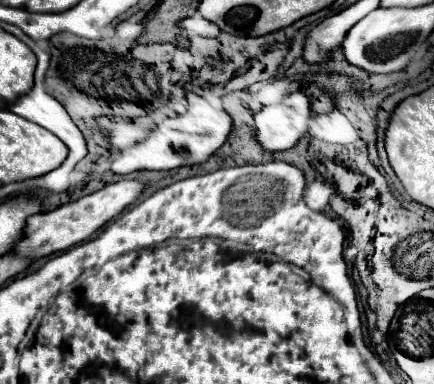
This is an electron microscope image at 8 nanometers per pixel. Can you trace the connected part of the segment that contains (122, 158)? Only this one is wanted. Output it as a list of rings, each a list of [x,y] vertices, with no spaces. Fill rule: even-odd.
[[[192,91],[186,95],[186,99],[188,99],[188,111],[184,115],[164,119],[150,131],[150,135],[146,139],[138,141],[136,145],[132,145],[128,149],[122,149],[116,155],[116,159],[110,163],[110,169],[120,175],[132,173],[138,169],[156,169],[156,171],[174,169],[174,167],[182,167],[182,165],[204,163],[214,151],[218,151],[232,129],[230,115],[222,107],[208,103],[204,97],[200,97]]]

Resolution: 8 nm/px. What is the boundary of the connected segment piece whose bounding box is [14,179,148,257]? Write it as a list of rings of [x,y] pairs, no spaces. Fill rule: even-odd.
[[[122,179],[118,183],[110,183],[104,185],[100,191],[90,193],[78,201],[60,205],[58,209],[46,213],[46,215],[34,215],[28,219],[28,231],[24,241],[20,241],[20,245],[16,245],[14,251],[24,253],[26,257],[44,257],[44,255],[52,255],[56,251],[64,251],[70,249],[86,239],[90,239],[102,225],[106,225],[108,221],[112,221],[114,217],[118,217],[126,207],[130,207],[146,189],[148,185],[136,179]]]

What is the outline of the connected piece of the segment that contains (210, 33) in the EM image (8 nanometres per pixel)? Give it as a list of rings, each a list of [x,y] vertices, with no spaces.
[[[198,13],[186,19],[180,19],[178,25],[188,33],[188,35],[202,35],[202,37],[216,37],[220,33],[220,29],[216,25],[212,25],[210,21],[206,21],[204,17],[200,17]]]

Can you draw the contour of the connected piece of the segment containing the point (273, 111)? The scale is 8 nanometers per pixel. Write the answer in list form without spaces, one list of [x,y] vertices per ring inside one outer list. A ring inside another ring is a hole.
[[[298,91],[286,95],[276,105],[262,107],[256,115],[256,141],[268,151],[290,149],[308,131],[310,99]]]

